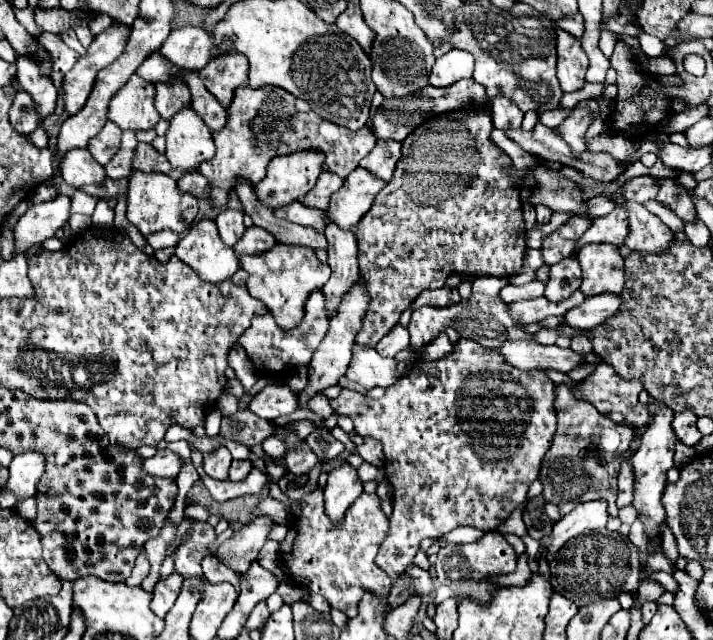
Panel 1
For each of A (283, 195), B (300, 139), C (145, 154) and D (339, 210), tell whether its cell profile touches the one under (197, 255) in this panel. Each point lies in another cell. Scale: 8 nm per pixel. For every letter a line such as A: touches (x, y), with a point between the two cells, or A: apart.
A: apart
B: apart
C: apart
D: apart

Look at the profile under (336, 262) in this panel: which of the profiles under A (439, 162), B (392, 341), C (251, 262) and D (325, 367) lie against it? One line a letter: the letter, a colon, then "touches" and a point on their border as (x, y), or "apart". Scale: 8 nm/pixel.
A: touches (356, 254)
B: apart
C: touches (329, 274)
D: touches (342, 299)

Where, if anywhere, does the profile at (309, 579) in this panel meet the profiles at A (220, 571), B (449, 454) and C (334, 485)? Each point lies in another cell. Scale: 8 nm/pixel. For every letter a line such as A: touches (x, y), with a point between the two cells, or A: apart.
A: apart
B: touches (378, 552)
C: touches (346, 510)

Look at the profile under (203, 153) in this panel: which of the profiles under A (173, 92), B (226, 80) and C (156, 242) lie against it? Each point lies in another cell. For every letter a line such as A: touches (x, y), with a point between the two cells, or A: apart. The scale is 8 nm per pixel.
A: touches (179, 111)
B: apart
C: apart

